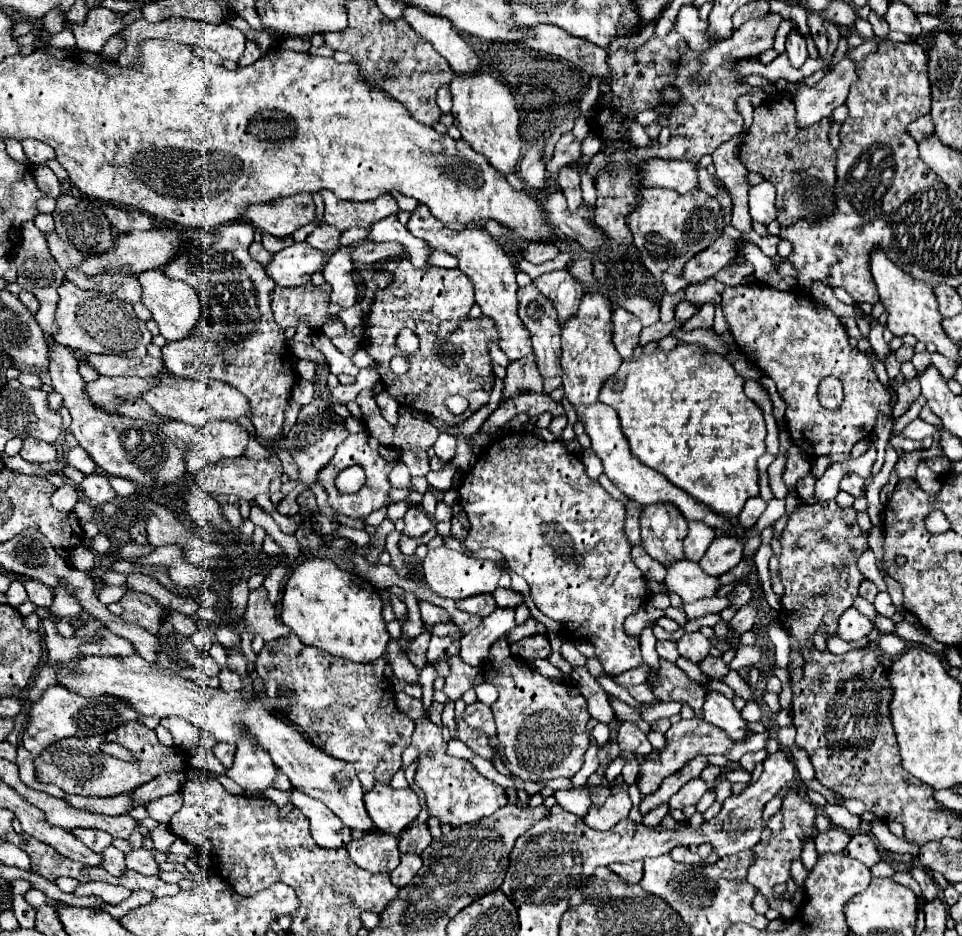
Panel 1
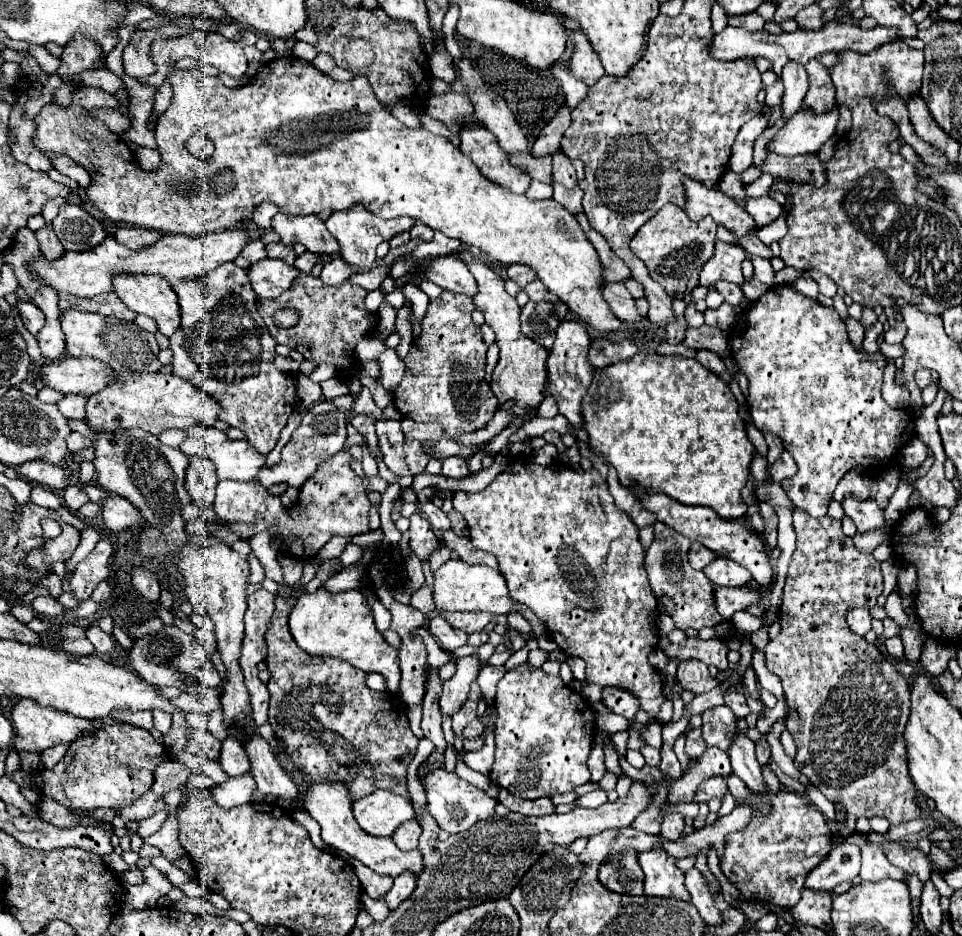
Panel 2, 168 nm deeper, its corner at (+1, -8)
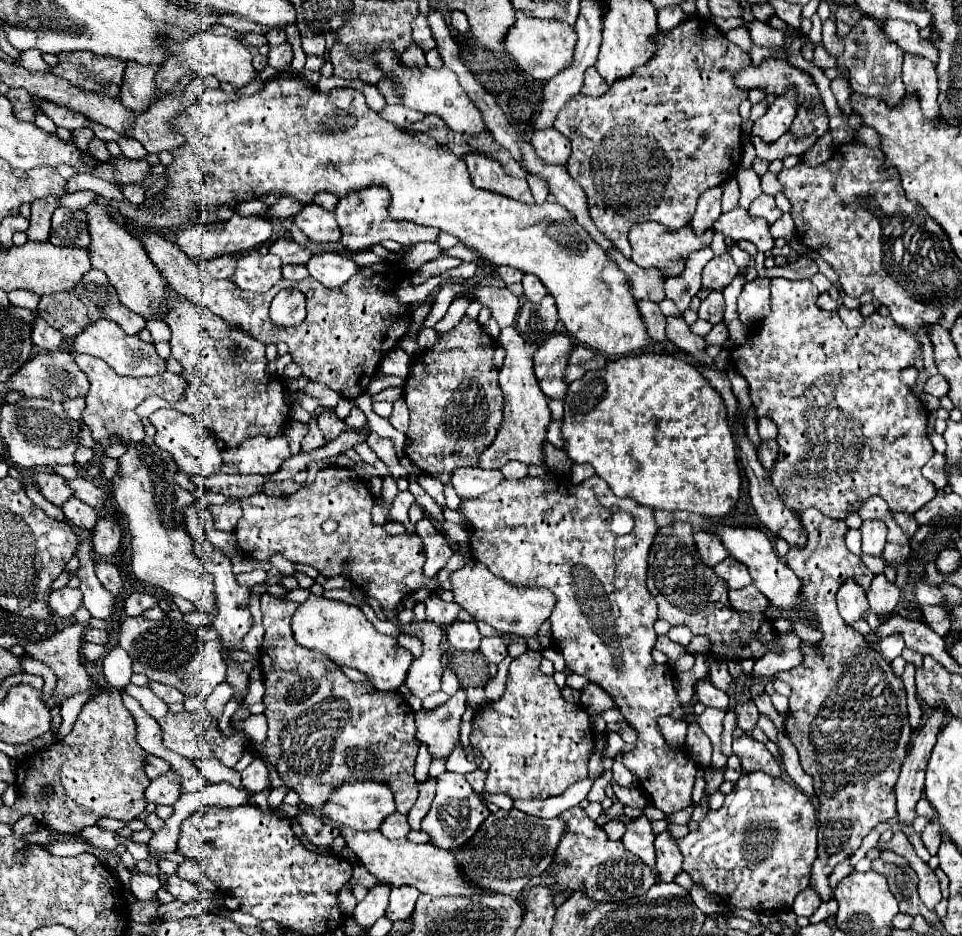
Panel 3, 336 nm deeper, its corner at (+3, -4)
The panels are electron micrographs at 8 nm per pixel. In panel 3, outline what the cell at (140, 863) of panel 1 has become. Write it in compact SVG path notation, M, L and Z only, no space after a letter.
M139 872L139 874L133 874L129 888L137 900L155 900L155 894L161 888L161 882L159 878Z

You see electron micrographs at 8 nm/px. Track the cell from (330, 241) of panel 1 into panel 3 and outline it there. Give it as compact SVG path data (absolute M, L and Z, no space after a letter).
M289 264L289 266L283 266L283 270L281 270L281 276L285 278L285 280L303 280L303 278L307 278L309 276L309 272L307 272L307 268L305 266L297 266L297 264Z

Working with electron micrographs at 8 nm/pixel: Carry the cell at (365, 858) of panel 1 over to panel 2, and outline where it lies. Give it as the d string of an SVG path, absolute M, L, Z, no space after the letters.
M351 860L351 866L355 868L357 878L361 880L363 892L371 898L379 898L381 894L387 894L393 886L393 878L391 876L375 876L375 872L371 872L371 868L363 868L363 864L359 864L359 860Z

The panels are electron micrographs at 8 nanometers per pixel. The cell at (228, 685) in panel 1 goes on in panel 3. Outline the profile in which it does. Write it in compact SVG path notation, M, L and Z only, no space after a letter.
M149 682L149 688L165 702L165 704L173 704L173 702L183 702L183 694L177 688L159 684L159 682Z

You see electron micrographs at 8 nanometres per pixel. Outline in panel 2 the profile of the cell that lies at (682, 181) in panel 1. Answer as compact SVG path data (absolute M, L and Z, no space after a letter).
M683 176L683 186L687 192L685 212L691 220L701 220L709 214L717 224L723 224L727 230L735 232L741 238L747 230L757 228L753 218L743 208L739 208L735 200L731 200L725 192L707 188L705 184L691 180L689 176Z

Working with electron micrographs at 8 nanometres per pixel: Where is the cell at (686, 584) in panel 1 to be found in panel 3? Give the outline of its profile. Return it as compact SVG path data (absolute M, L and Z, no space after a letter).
M753 584L743 590L729 590L729 600L737 612L765 612L769 606L769 600Z

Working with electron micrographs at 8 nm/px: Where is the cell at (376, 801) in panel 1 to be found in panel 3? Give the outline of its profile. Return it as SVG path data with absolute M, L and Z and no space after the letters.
M349 782L349 784L341 784L341 788L337 788L337 792L333 792L333 796L329 796L329 800L321 808L321 814L325 818L333 820L335 824L369 832L369 830L379 830L381 822L389 814L393 814L393 810L395 810L393 792L389 790L387 784L377 784L377 782Z

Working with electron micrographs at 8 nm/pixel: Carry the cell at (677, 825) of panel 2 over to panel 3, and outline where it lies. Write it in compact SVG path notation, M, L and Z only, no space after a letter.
M663 832L655 840L655 862L657 862L657 882L673 882L681 872L681 852L677 850L677 842Z

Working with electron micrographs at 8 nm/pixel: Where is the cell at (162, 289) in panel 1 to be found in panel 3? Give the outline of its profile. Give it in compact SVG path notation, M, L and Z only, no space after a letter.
M89 202L83 210L87 212L87 224L91 234L91 244L89 244L91 266L97 270L103 270L109 276L109 282L117 288L119 300L129 310L143 316L145 320L151 320L157 314L157 310L165 304L165 298L167 298L163 276L157 272L155 264L149 260L143 244L137 238L133 238L125 228L121 228L117 222L113 222L109 204Z

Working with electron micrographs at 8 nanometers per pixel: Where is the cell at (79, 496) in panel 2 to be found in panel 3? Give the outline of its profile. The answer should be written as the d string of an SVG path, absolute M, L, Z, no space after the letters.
M73 496L69 502L65 502L63 512L65 512L67 520L69 520L75 528L79 528L79 530L83 530L83 532L91 532L91 530L95 528L95 522L97 522L95 508L87 506L85 502L77 500L75 496Z

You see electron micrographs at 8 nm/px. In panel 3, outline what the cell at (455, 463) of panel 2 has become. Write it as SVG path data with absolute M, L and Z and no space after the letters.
M459 468L451 476L451 484L461 500L479 498L485 492L501 484L501 470L483 470L483 468Z

